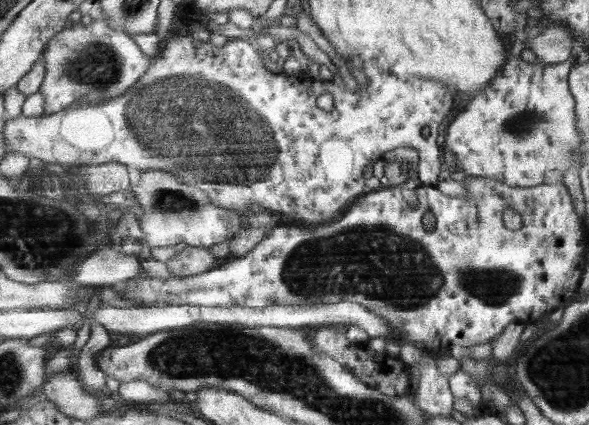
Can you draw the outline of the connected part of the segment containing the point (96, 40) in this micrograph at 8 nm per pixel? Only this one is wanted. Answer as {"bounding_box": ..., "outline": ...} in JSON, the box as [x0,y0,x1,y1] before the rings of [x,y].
{"bounding_box":[39,18,153,115],"outline":[[[95,18],[87,26],[80,22],[66,25],[66,28],[48,43],[43,56],[46,59],[47,74],[39,92],[46,97],[44,115],[63,111],[72,103],[85,99],[94,104],[122,96],[131,86],[135,86],[145,77],[145,73],[151,69],[153,61],[153,57],[145,55],[139,49],[139,45],[123,29],[116,30],[107,21],[96,20]]]}

